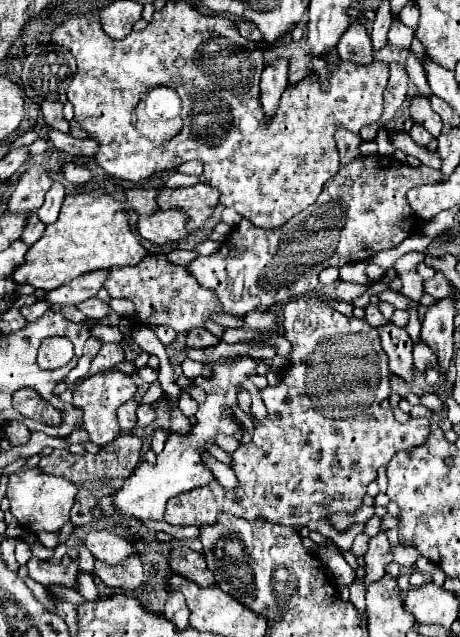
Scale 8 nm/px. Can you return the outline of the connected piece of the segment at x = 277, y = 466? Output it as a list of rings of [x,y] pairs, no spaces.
[[[303,297],[293,299],[283,311],[283,331],[293,345],[293,357],[283,369],[283,377],[277,387],[265,387],[261,391],[269,417],[259,421],[249,445],[239,445],[233,457],[233,471],[239,479],[235,491],[225,491],[217,481],[179,493],[167,503],[165,521],[171,525],[215,525],[219,513],[231,513],[247,521],[265,519],[279,525],[307,525],[313,519],[327,519],[333,513],[353,513],[367,485],[375,479],[377,469],[387,465],[397,451],[417,447],[427,441],[431,423],[427,417],[409,417],[407,423],[399,423],[391,411],[379,407],[389,395],[389,367],[387,355],[381,349],[377,329],[365,319],[345,317],[339,311],[327,307],[319,299]]]

